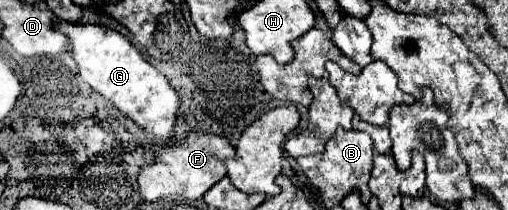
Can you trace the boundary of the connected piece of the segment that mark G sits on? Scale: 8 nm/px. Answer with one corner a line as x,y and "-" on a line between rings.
57,19
57,29
69,37
71,53
79,65
79,75
97,93
109,99
123,115
131,117
147,133
163,141
173,139
181,105
179,93
163,73
159,73
149,61
141,57
137,47
125,35
103,25
65,23
61,19

